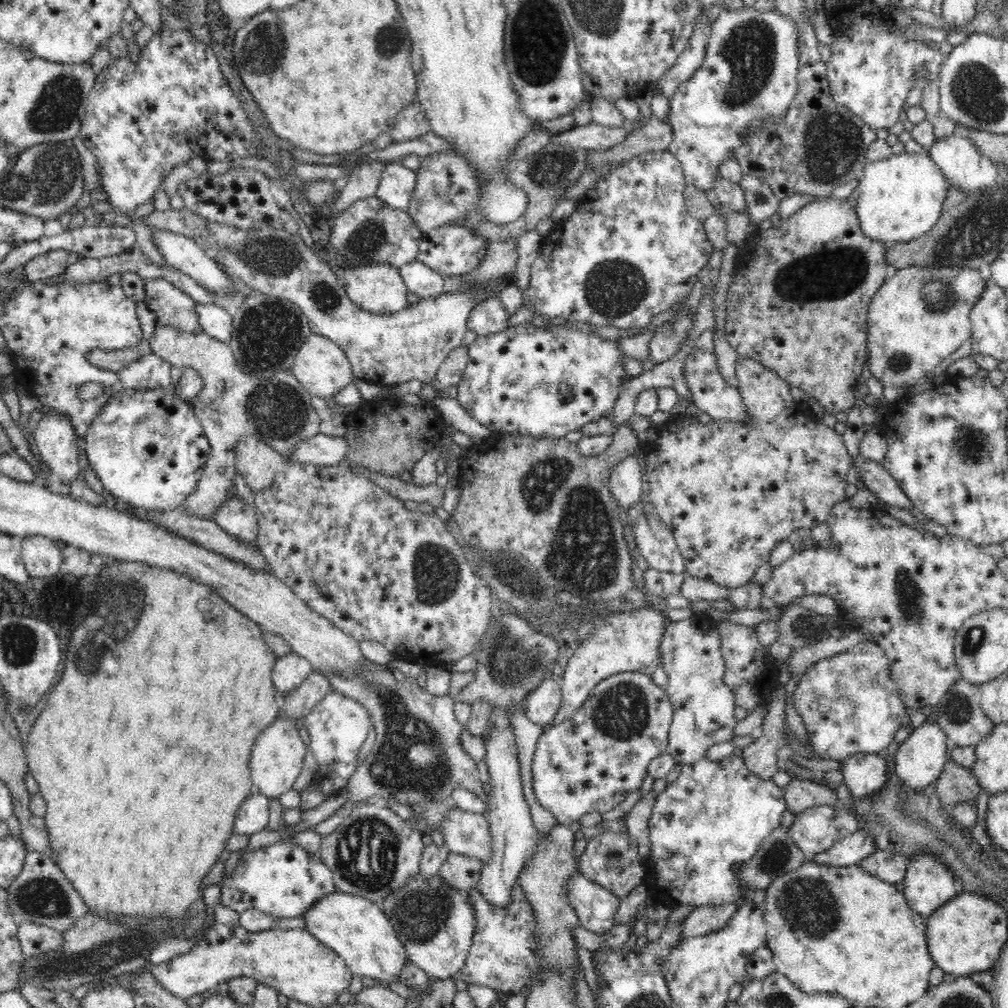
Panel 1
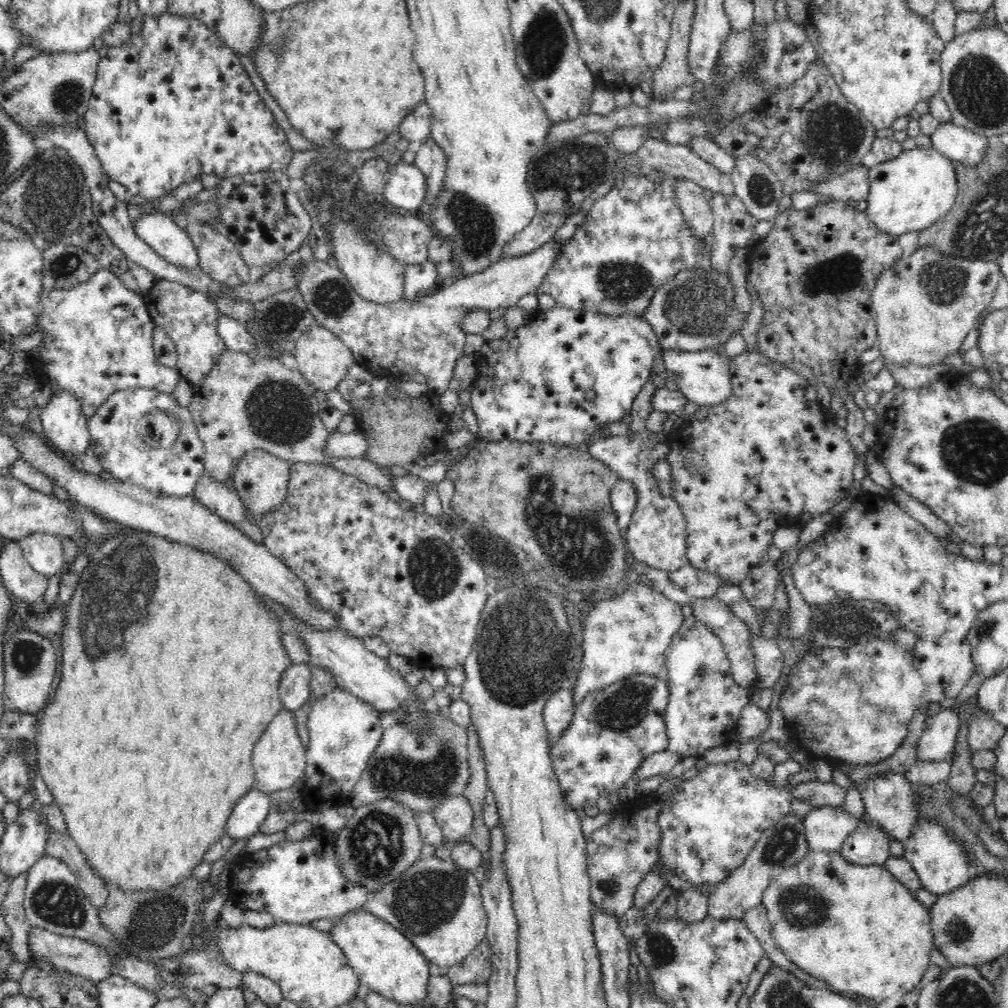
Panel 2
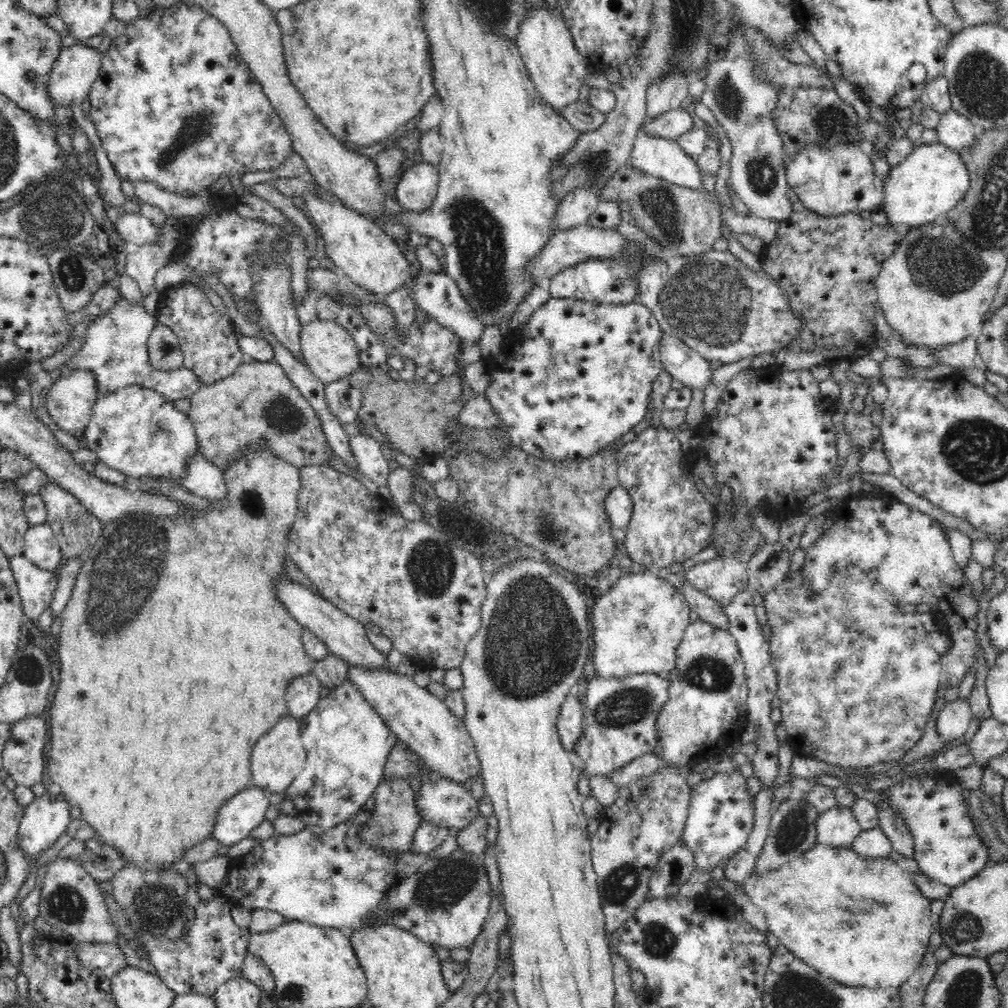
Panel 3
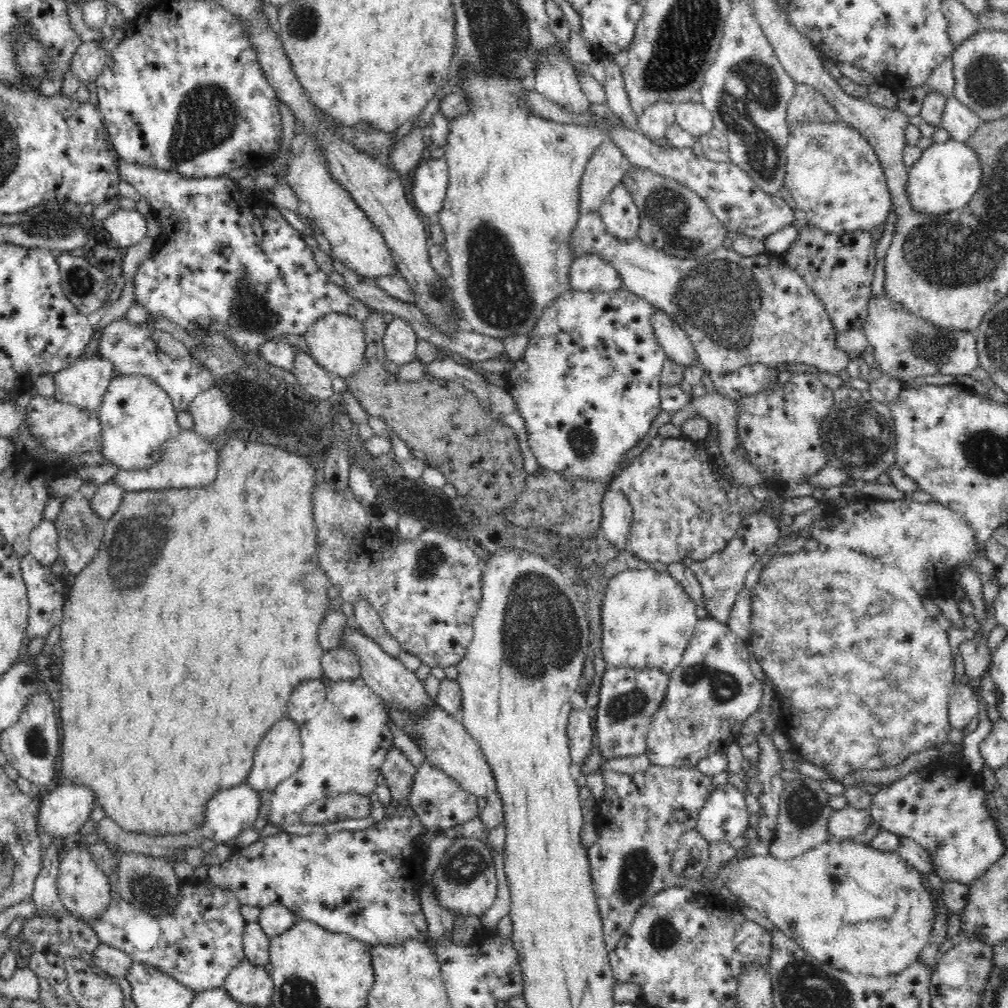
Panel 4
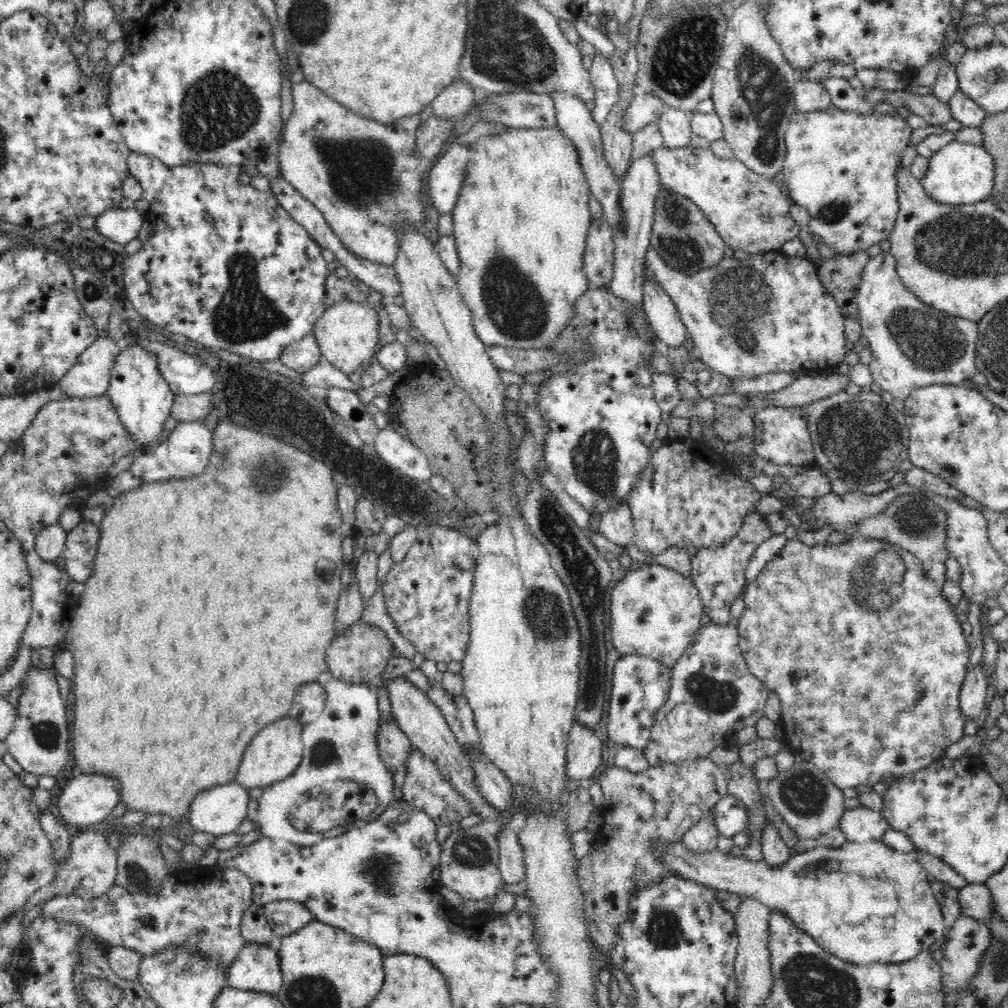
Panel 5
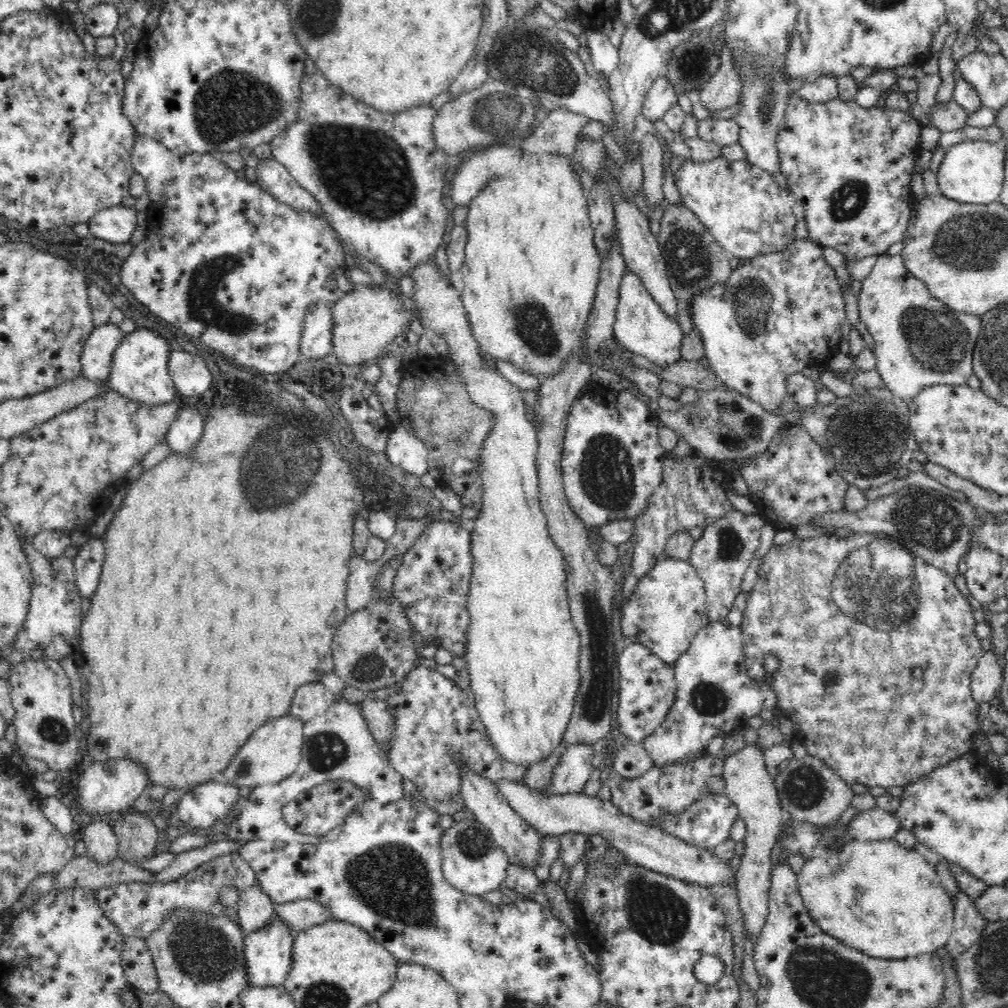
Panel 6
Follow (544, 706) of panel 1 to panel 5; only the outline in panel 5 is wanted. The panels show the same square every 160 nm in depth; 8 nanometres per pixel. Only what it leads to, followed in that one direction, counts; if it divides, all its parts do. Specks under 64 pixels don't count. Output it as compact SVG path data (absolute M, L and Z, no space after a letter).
M575 722L567 744L567 780L579 780L587 784L602 762L602 747L602 740L594 731Z

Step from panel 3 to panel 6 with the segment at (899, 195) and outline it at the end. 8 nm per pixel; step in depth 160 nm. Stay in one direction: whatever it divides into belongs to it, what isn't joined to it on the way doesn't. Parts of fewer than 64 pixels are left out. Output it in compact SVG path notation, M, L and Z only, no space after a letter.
M963 141L944 149L945 156L938 168L939 192L961 203L984 205L999 200L1005 180L1006 149L999 143Z

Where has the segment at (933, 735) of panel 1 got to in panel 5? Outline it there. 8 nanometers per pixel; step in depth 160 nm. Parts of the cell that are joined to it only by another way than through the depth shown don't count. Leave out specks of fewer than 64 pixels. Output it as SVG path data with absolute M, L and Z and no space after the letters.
M976 665L965 676L960 690L960 710L962 715L972 721L981 715L986 707L988 696L988 681L981 665Z

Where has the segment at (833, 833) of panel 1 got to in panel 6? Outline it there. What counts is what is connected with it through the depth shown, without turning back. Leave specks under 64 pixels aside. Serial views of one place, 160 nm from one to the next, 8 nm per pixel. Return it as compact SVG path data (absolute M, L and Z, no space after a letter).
M877 806L859 811L849 824L848 833L854 841L888 840L896 836L900 830L900 823L894 813Z

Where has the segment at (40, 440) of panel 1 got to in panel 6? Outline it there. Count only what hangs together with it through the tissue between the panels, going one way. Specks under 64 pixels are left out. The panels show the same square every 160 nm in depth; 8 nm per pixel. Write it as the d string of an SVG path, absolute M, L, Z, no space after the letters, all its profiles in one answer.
M110 322L95 327L80 358L80 375L92 382L106 382L116 348L120 346L125 335L118 325Z

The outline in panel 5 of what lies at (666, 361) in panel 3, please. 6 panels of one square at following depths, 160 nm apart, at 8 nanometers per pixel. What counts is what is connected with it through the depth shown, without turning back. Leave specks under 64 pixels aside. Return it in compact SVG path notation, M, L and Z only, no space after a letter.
M652 281L645 282L643 291L643 311L658 336L660 347L664 350L683 346L687 328L672 299L658 283Z

